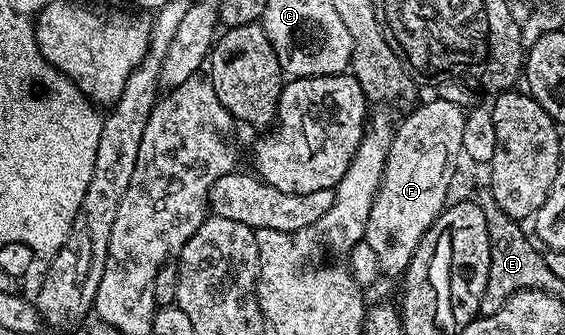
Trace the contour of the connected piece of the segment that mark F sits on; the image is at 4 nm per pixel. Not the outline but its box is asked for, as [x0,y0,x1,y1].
[363,98,465,276]

